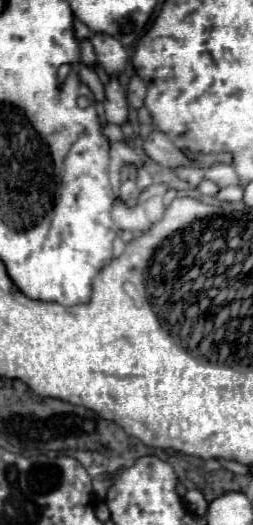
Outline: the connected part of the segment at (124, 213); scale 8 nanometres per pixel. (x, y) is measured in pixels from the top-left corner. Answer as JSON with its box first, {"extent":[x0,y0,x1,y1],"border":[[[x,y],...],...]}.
{"extent":[113,202,149,232],"border":[[[121,202],[113,208],[113,220],[119,230],[133,230],[133,232],[145,232],[149,228],[149,218],[145,218],[145,210],[141,206],[127,208]]]}

